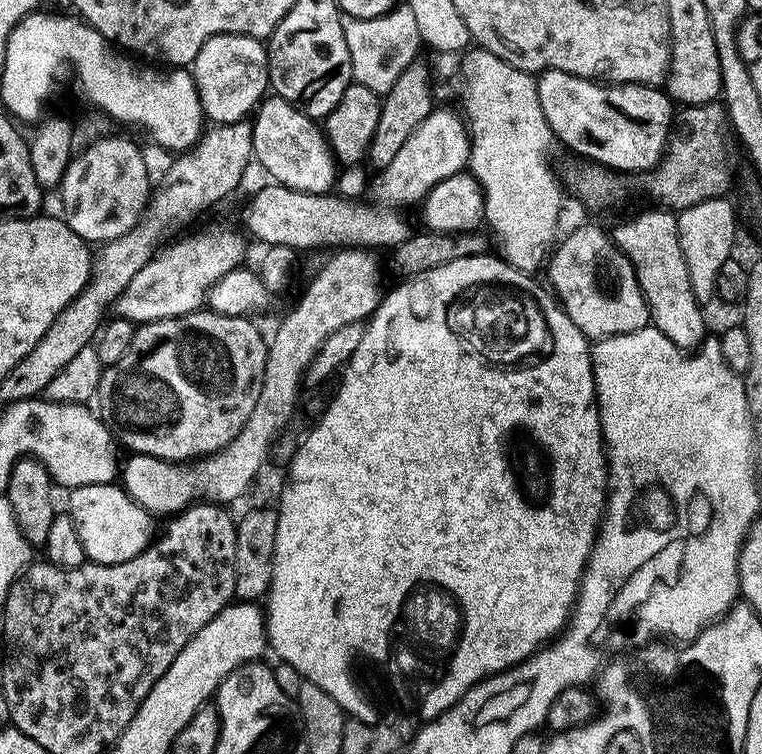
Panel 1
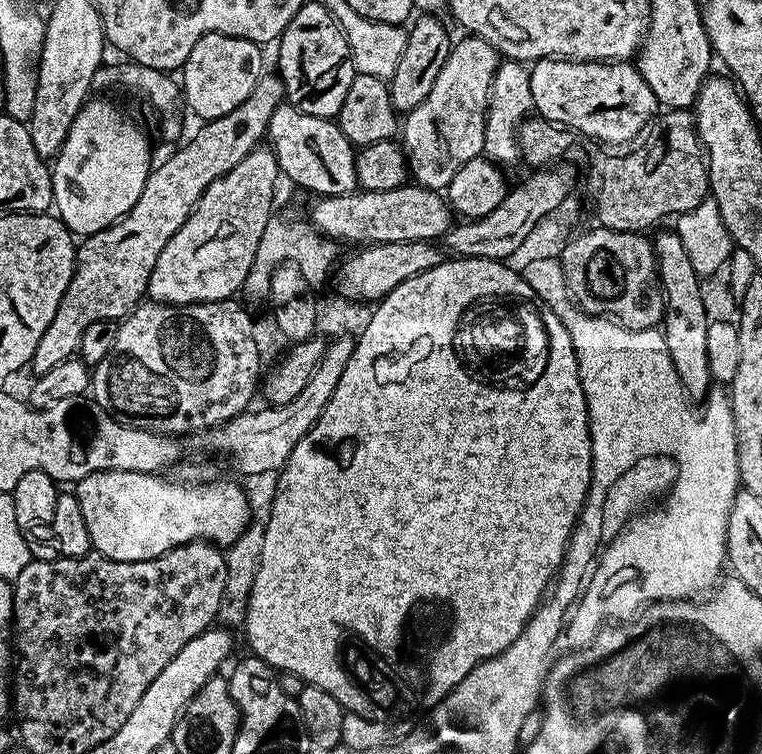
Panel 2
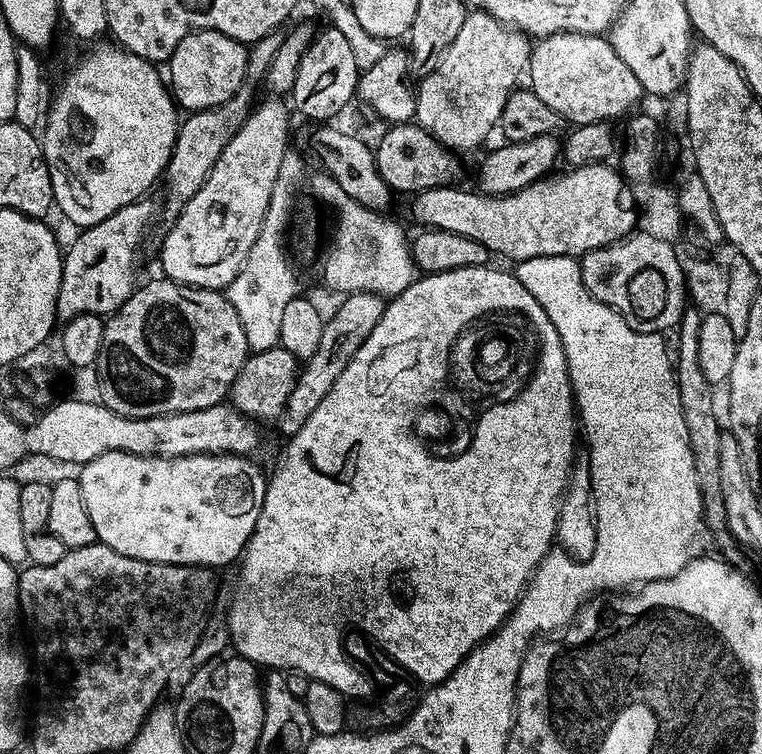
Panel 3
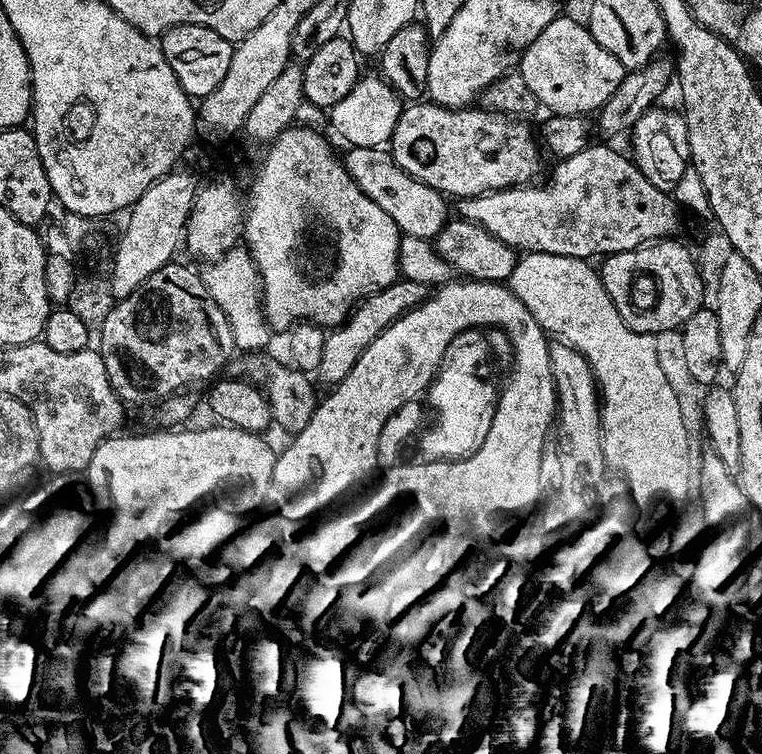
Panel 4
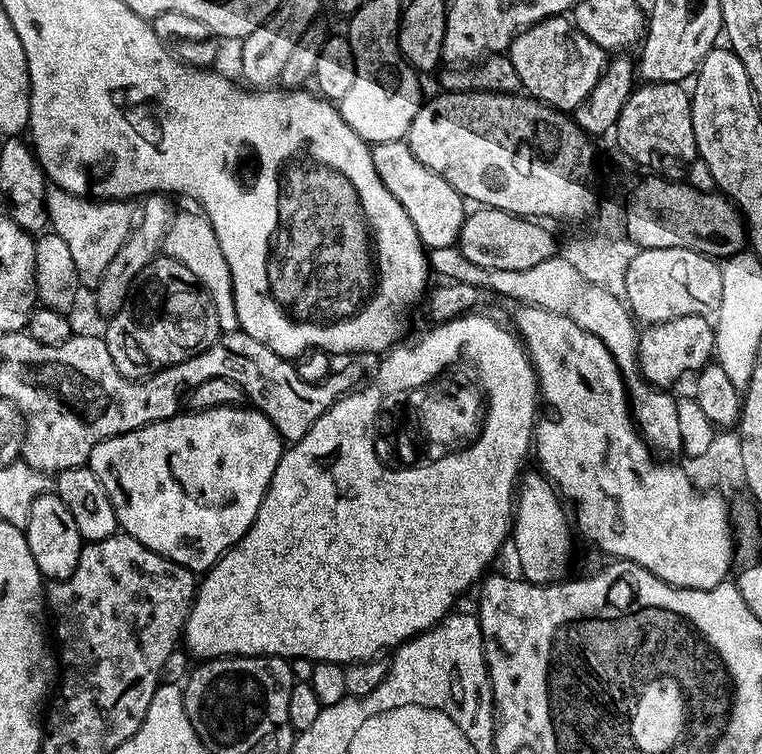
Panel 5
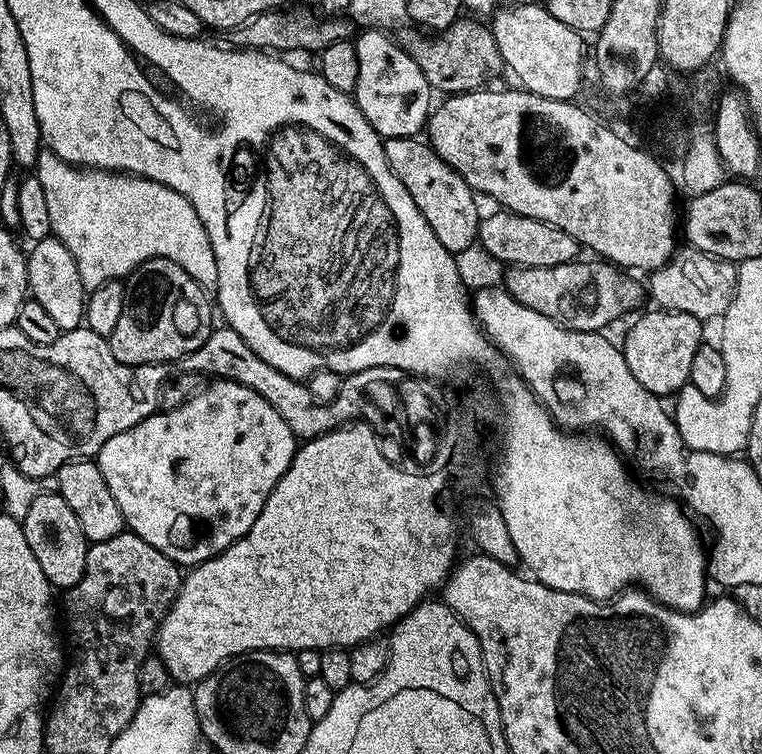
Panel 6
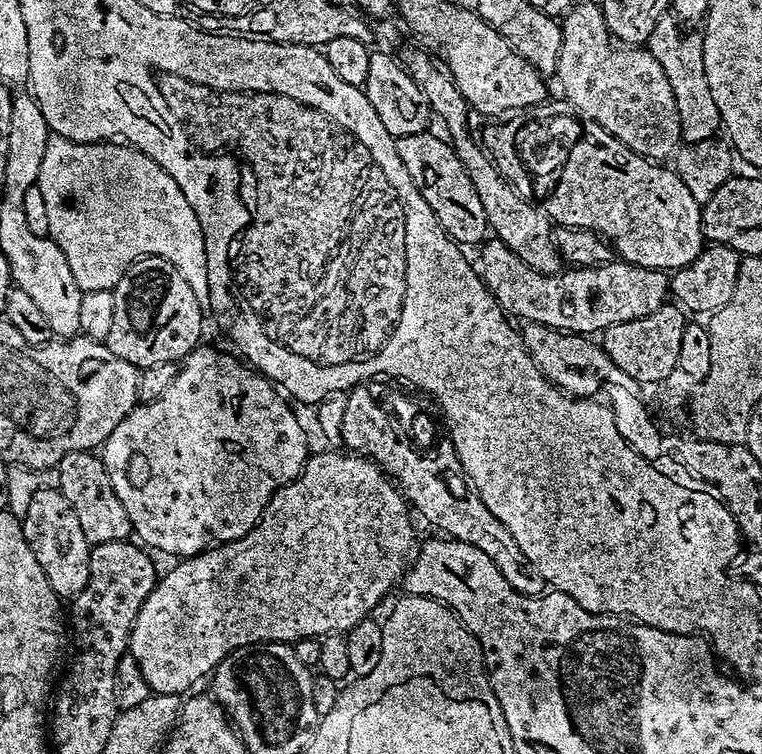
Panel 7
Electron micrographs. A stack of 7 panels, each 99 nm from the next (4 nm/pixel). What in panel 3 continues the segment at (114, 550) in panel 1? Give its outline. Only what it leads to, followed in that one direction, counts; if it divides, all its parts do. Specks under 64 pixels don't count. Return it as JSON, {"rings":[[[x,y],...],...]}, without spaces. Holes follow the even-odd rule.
{"rings":[[[107,452],[94,458],[89,464],[83,465],[79,469],[78,479],[81,484],[82,500],[94,524],[94,530],[97,531],[96,539],[99,543],[110,546],[110,550],[118,550],[118,554],[126,554],[131,560],[145,560],[159,564],[190,564],[213,570],[220,570],[223,564],[228,564],[231,560],[236,562],[241,559],[244,549],[248,547],[248,539],[252,537],[252,531],[258,522],[266,487],[266,472],[263,472],[252,458],[231,454],[210,456],[207,452],[197,456],[139,456],[129,452]]]}

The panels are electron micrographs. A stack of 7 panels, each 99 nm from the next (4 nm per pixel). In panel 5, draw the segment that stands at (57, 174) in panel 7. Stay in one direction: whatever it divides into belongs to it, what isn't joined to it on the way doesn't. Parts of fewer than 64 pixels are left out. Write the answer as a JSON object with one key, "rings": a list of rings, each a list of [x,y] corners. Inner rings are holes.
{"rings":[[[55,186],[49,187],[46,206],[51,231],[60,236],[70,249],[70,258],[74,258],[74,270],[78,270],[81,285],[88,290],[95,289],[106,266],[110,266],[110,258],[118,254],[118,250],[132,232],[134,212],[131,212],[129,205],[122,200],[97,200],[75,196]],[[177,211],[172,217],[172,225],[164,236],[163,255],[173,256],[200,283],[205,294],[212,299],[214,314],[218,318],[221,333],[235,332],[240,327],[238,310],[234,310],[234,290],[230,278],[230,266],[226,266],[226,258],[222,258],[222,246],[218,246],[218,238],[214,230],[208,225],[207,216],[199,211]]]}

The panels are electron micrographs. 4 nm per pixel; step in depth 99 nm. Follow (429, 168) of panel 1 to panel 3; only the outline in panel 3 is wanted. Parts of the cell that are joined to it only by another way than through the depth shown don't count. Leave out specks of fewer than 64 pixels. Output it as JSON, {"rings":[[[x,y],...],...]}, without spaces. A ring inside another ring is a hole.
{"rings":[[[469,11],[437,68],[415,89],[415,123],[453,153],[478,147],[499,125],[502,106],[506,106],[506,98],[517,87],[516,79],[521,79],[531,56],[532,44],[525,33],[500,24],[485,12]]]}

